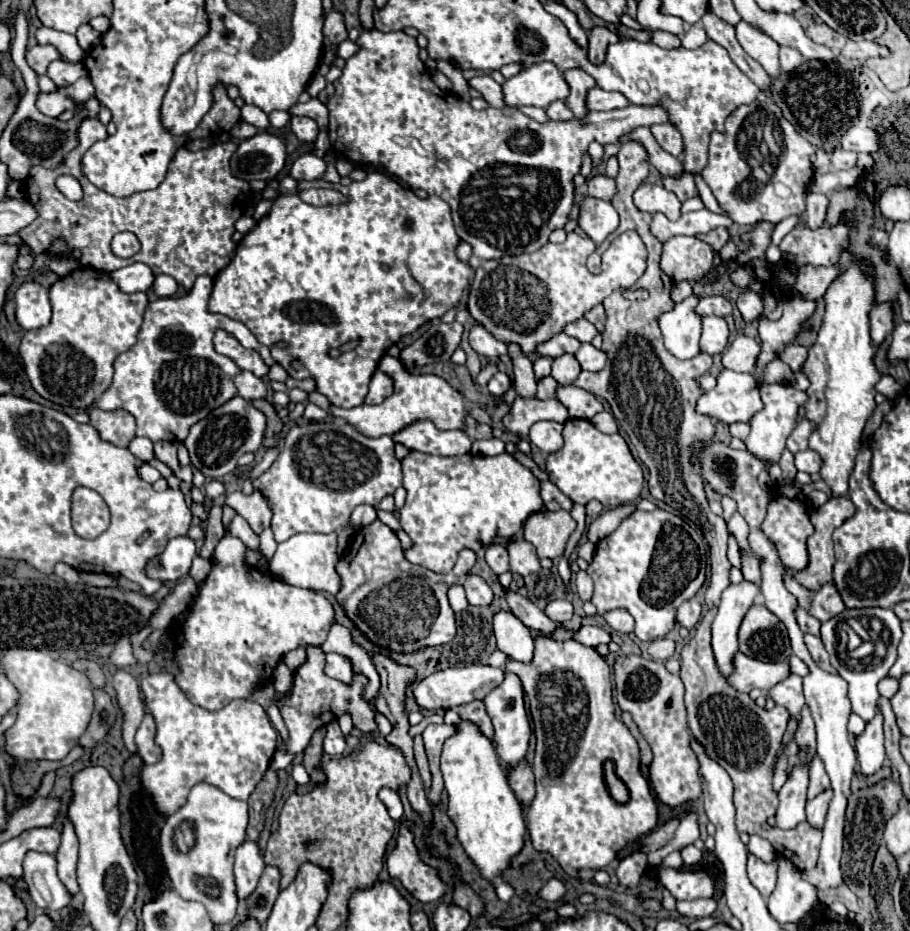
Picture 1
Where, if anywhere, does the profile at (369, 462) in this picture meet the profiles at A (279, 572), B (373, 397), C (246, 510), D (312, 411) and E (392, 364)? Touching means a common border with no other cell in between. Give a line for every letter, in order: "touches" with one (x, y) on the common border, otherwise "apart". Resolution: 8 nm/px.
A: touches (307, 531)
B: apart
C: touches (268, 504)
D: touches (319, 420)
E: touches (357, 428)

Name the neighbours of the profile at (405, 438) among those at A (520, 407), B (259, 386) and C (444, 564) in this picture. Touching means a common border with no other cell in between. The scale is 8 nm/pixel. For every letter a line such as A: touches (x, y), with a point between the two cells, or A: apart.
A: apart
B: apart
C: touches (439, 454)

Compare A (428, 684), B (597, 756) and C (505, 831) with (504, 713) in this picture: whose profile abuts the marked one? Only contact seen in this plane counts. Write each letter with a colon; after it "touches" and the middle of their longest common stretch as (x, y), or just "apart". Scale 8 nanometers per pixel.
A: touches (496, 686)
B: touches (524, 697)
C: touches (497, 755)

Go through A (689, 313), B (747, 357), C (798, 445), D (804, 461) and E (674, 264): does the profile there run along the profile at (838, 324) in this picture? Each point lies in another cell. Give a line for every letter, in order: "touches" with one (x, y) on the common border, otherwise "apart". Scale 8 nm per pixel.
A: apart
B: apart
C: touches (811, 431)
D: touches (819, 456)
E: apart

